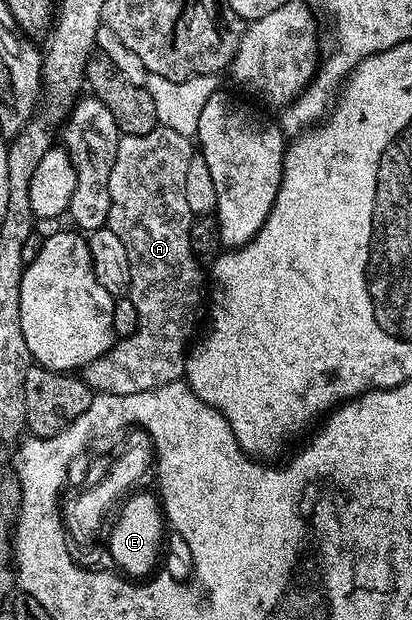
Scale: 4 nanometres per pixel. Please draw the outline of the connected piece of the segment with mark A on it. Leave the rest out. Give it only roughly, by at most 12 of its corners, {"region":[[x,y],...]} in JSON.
{"region":[[120,135],[107,227],[139,325],[82,369],[141,394],[187,367],[205,272],[185,202],[192,141]]}

